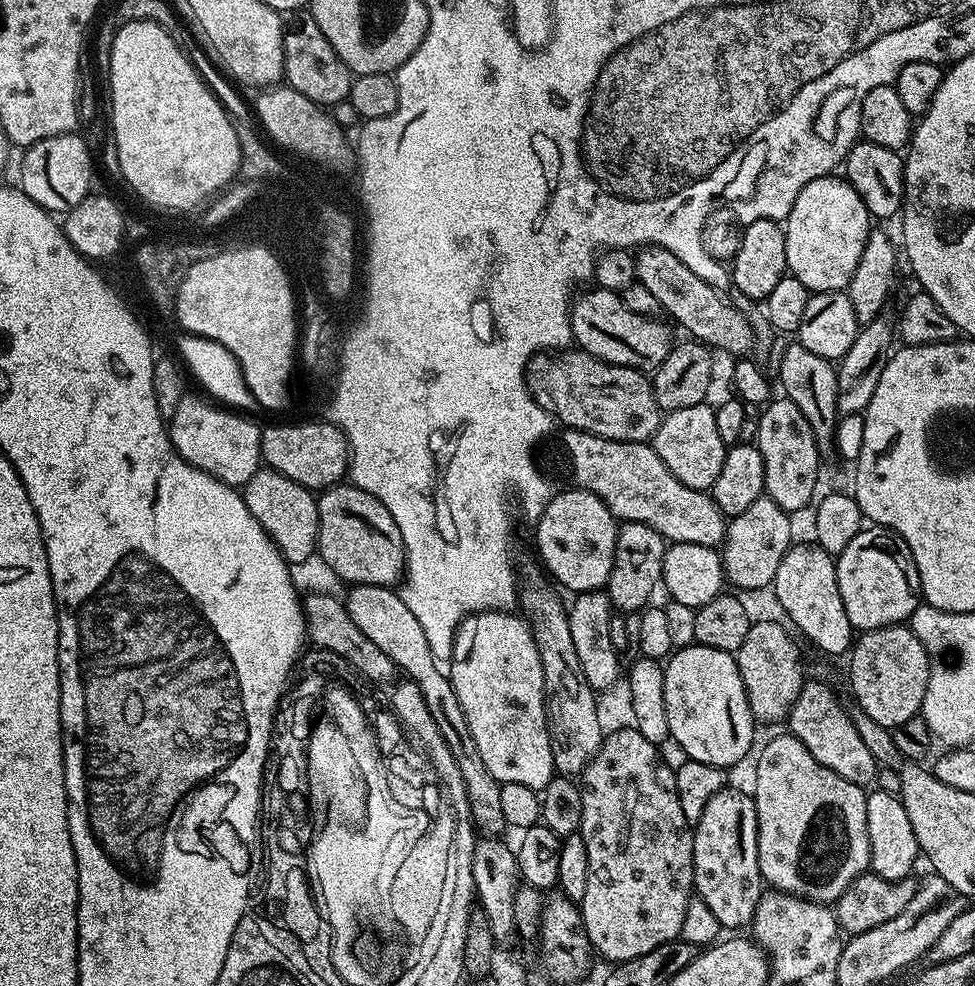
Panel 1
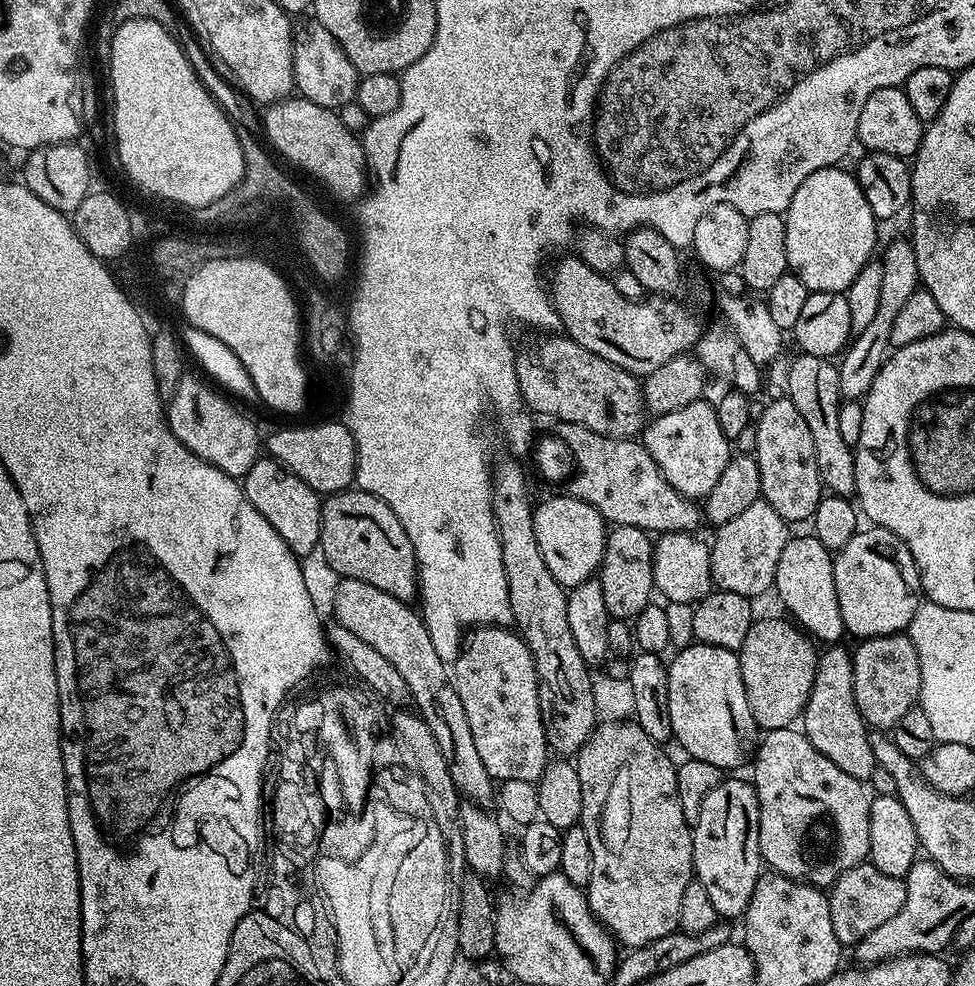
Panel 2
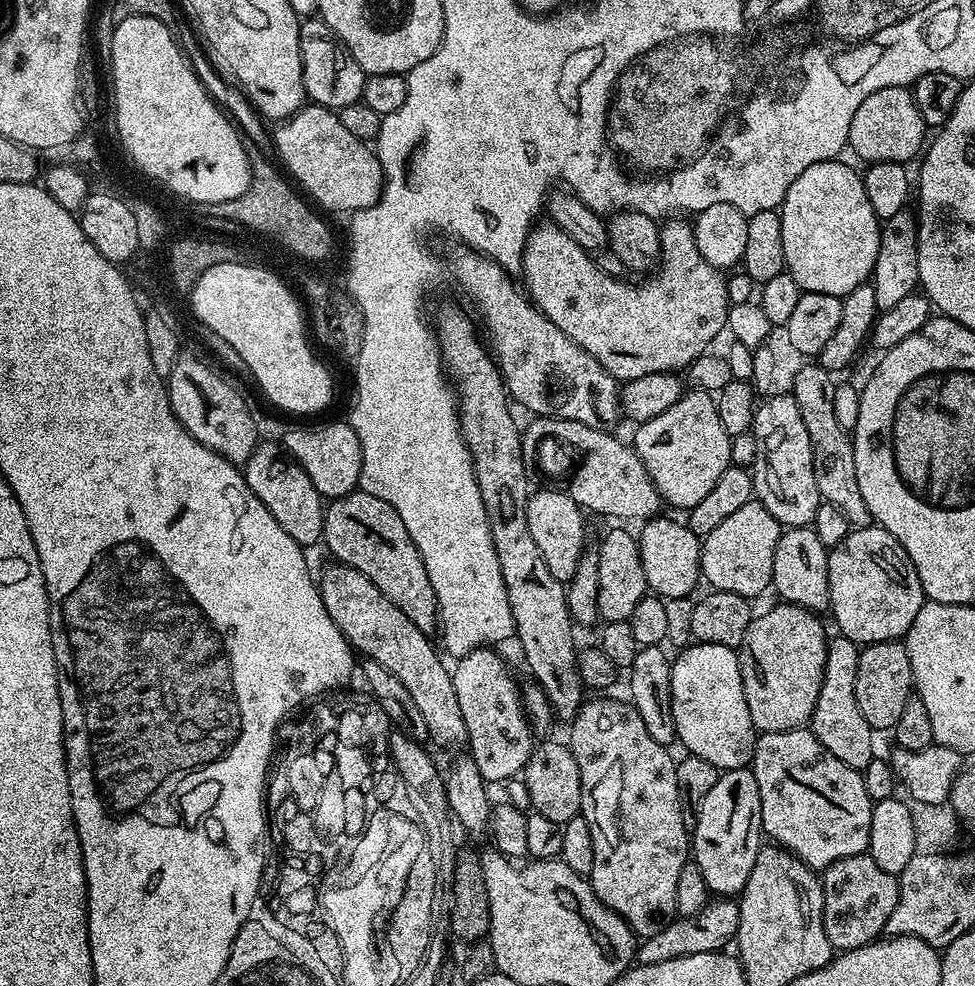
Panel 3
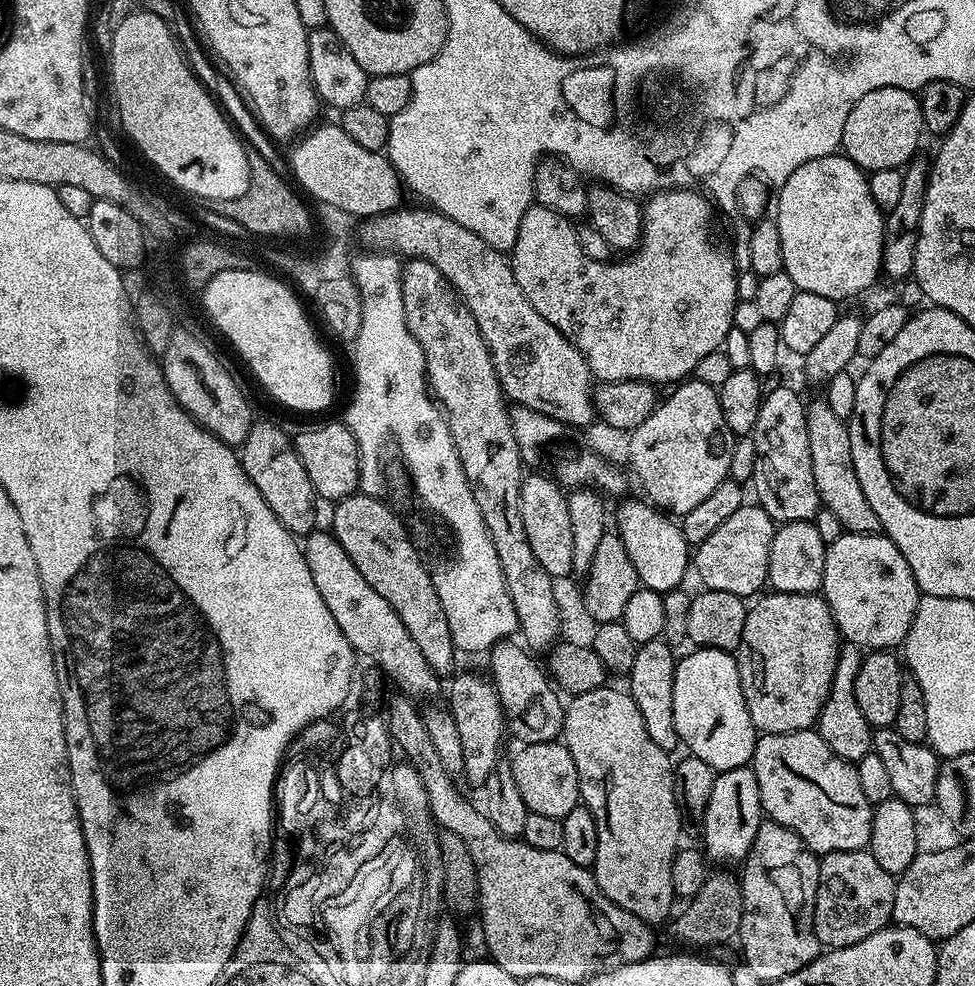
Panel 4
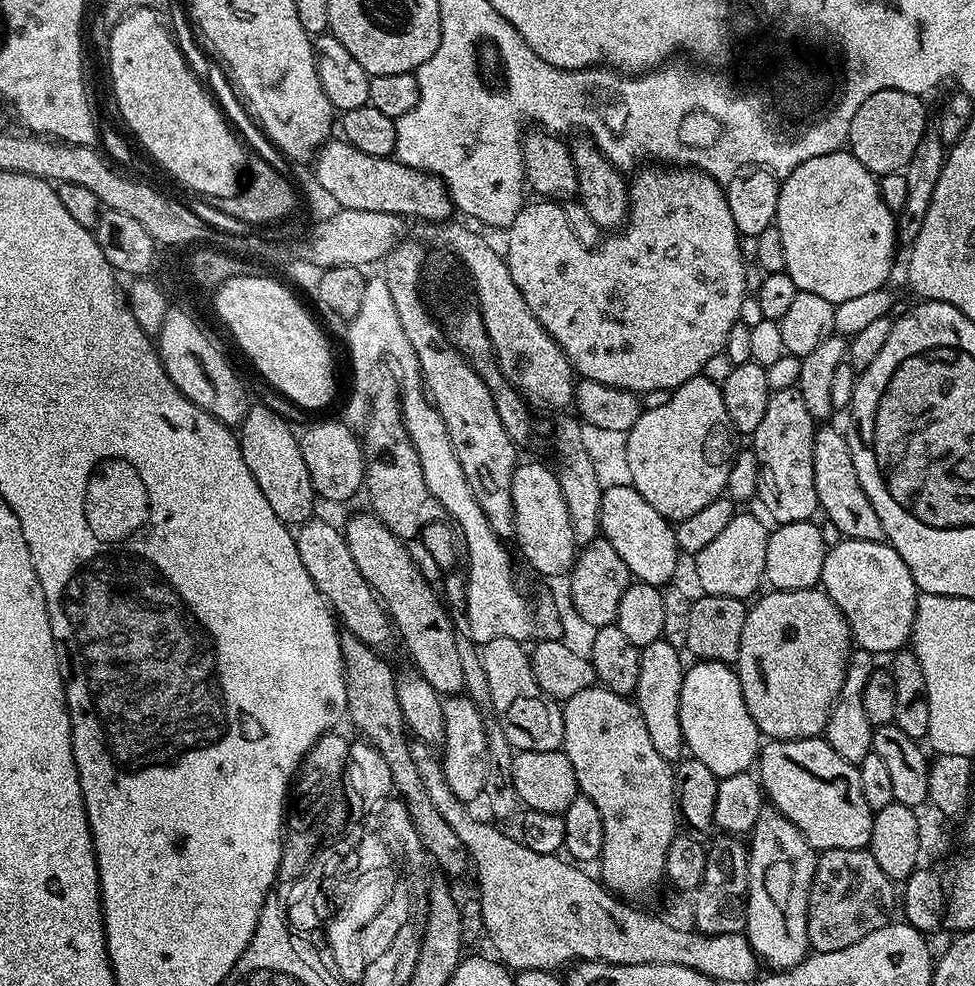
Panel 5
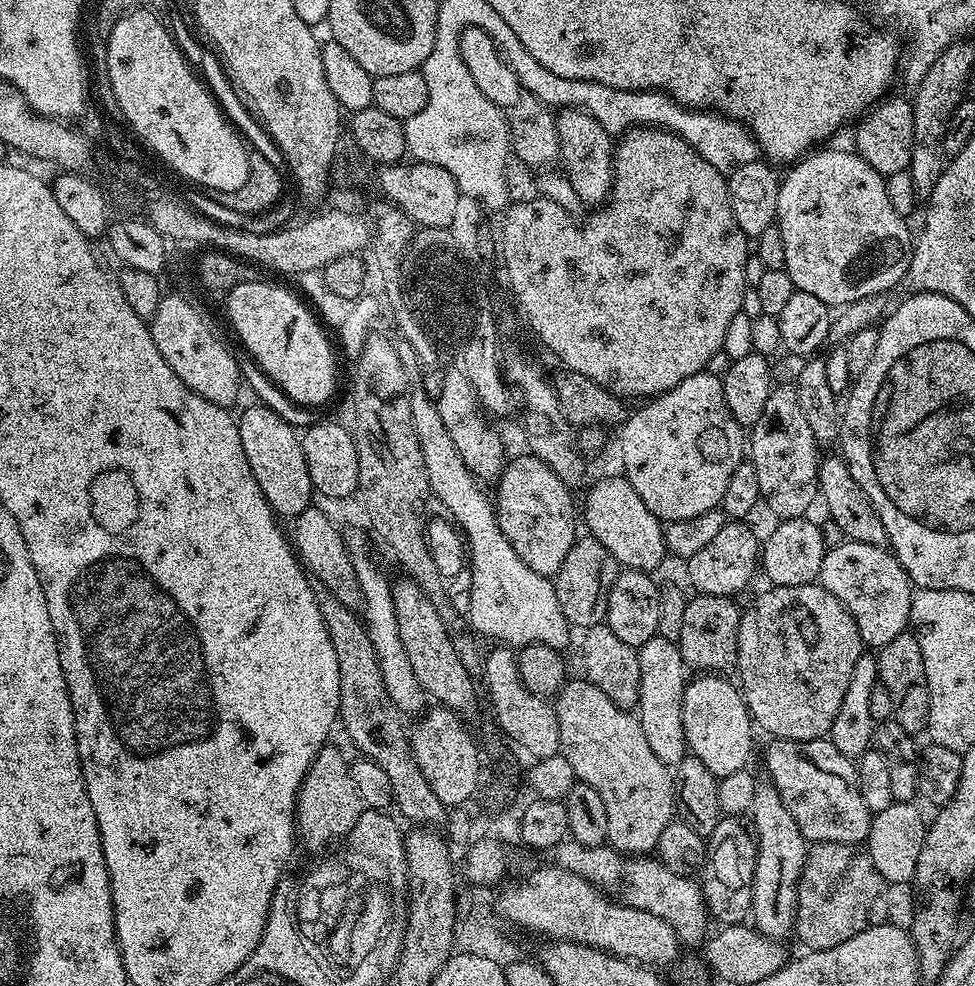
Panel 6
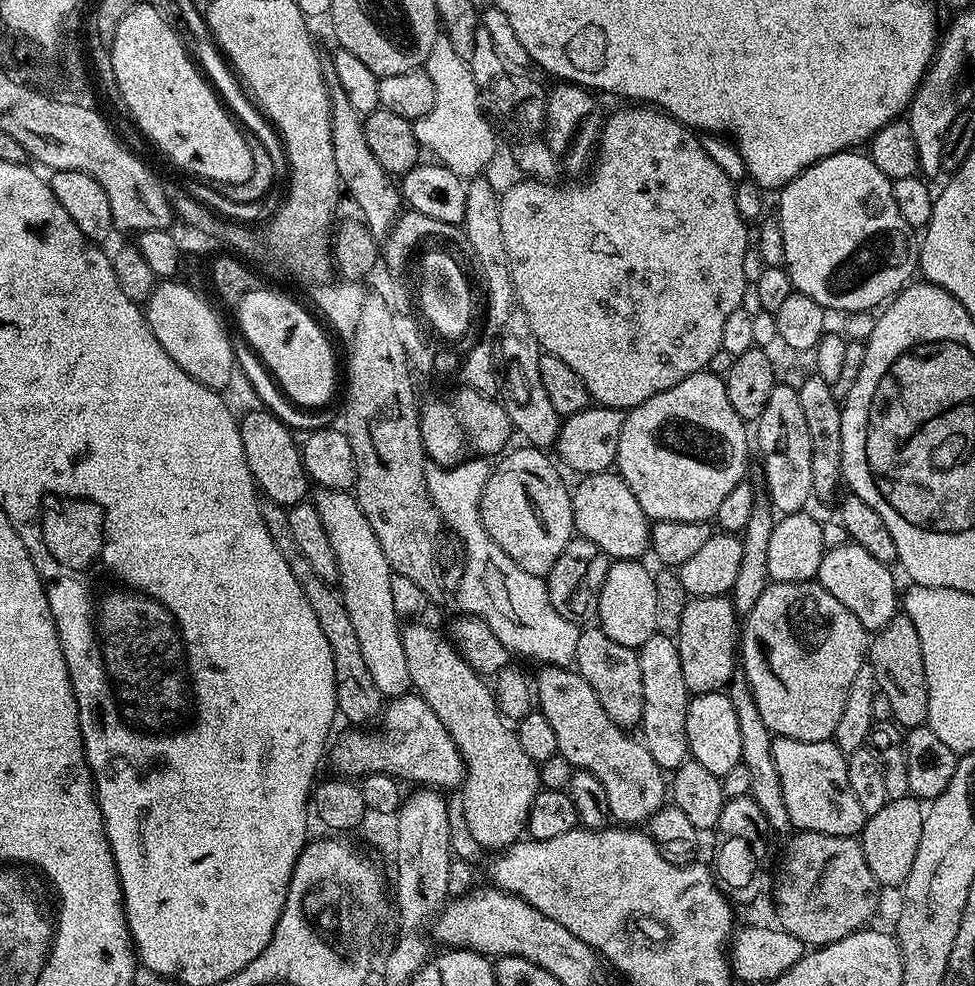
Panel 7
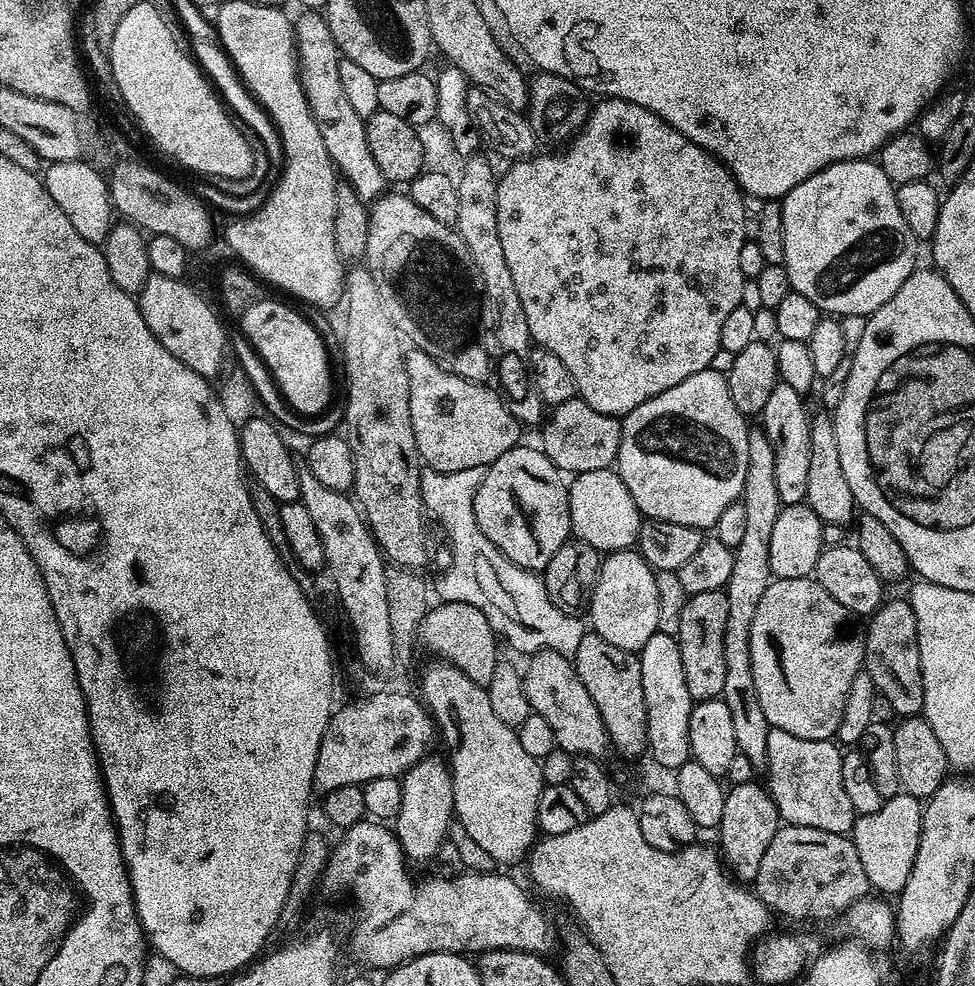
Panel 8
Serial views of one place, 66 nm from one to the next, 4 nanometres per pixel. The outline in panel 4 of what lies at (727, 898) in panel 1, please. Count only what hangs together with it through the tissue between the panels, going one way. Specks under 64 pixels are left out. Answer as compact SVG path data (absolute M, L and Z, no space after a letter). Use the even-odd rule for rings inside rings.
M745 766L719 773L714 782L714 790L710 790L710 802L704 811L702 841L704 840L703 847L706 849L707 859L743 862L754 842L754 834L758 834L760 823L762 809L758 778L754 778L751 767Z

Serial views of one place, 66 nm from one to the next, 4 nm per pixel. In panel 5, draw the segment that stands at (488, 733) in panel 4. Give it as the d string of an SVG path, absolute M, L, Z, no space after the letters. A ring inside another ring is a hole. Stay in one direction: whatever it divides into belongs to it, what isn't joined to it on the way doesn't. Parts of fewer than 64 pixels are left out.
M452 694L444 700L442 718L444 719L442 763L446 782L460 800L473 802L472 800L477 799L479 801L484 795L487 766L487 738L486 730L483 729L482 714L478 712L477 706L469 696Z

